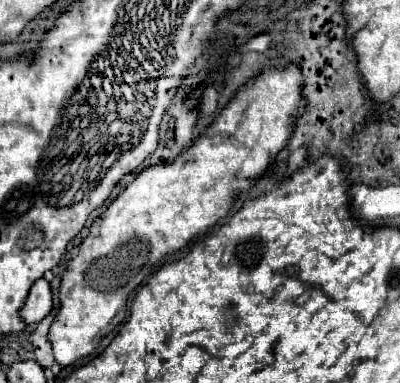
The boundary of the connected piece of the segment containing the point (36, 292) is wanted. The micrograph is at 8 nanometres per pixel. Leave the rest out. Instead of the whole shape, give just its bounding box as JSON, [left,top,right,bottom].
[19,278,53,324]

